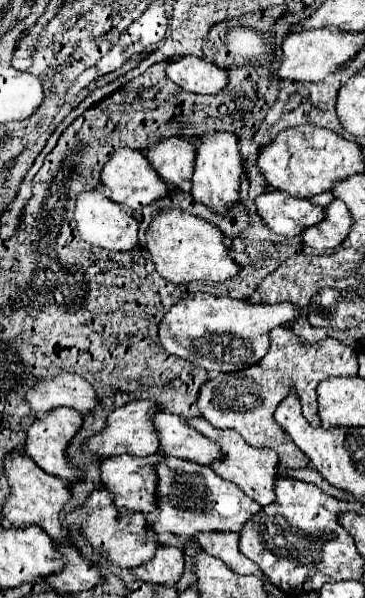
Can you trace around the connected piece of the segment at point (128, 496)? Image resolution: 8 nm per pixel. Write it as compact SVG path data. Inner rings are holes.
M117 455L101 461L105 489L115 495L115 505L131 511L155 511L155 465L159 455Z

